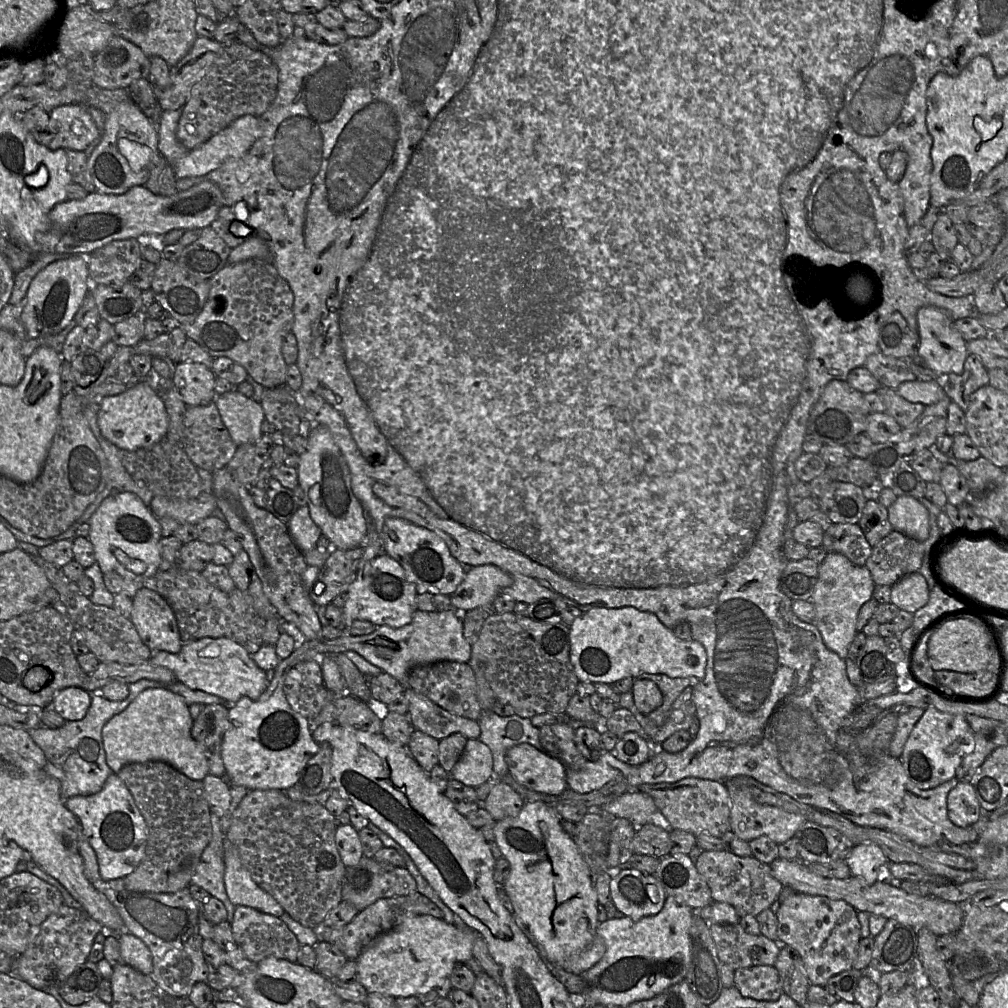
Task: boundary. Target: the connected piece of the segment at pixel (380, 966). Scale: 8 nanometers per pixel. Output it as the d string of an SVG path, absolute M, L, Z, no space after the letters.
M430 915L405 917L362 951L356 959L357 981L368 993L393 997L417 996L427 992L448 978L458 964L464 964L473 957L476 933L478 931L458 928Z

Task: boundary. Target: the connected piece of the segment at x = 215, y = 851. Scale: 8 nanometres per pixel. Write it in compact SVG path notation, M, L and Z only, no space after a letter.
M210 811L212 837L204 849L200 862L191 878L195 884L219 899L227 910L227 921L231 924L234 919L235 908L226 892L224 874L224 832L221 830L221 819Z

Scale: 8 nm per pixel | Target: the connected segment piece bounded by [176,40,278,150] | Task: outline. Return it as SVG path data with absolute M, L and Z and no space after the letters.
M235 40L225 45L207 74L197 82L181 109L177 138L192 150L243 115L260 117L277 94L278 69L262 51L253 50Z

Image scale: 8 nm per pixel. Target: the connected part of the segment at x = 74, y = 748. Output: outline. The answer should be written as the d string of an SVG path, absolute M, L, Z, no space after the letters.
M141 679L130 683L128 684L129 695L122 701L110 701L100 693L92 693L91 705L82 720L66 721L62 727L57 729L50 729L41 725L28 731L33 741L45 754L46 765L44 770L60 782L63 799L73 796L90 796L102 790L107 778L113 773L113 770L106 762L106 753L102 742L102 729L113 716L121 713L143 690L149 688L170 690L182 696L188 706L194 703L202 705L221 704L225 705L229 711L234 705L218 696L200 690L193 690L178 680L172 683L163 683Z

